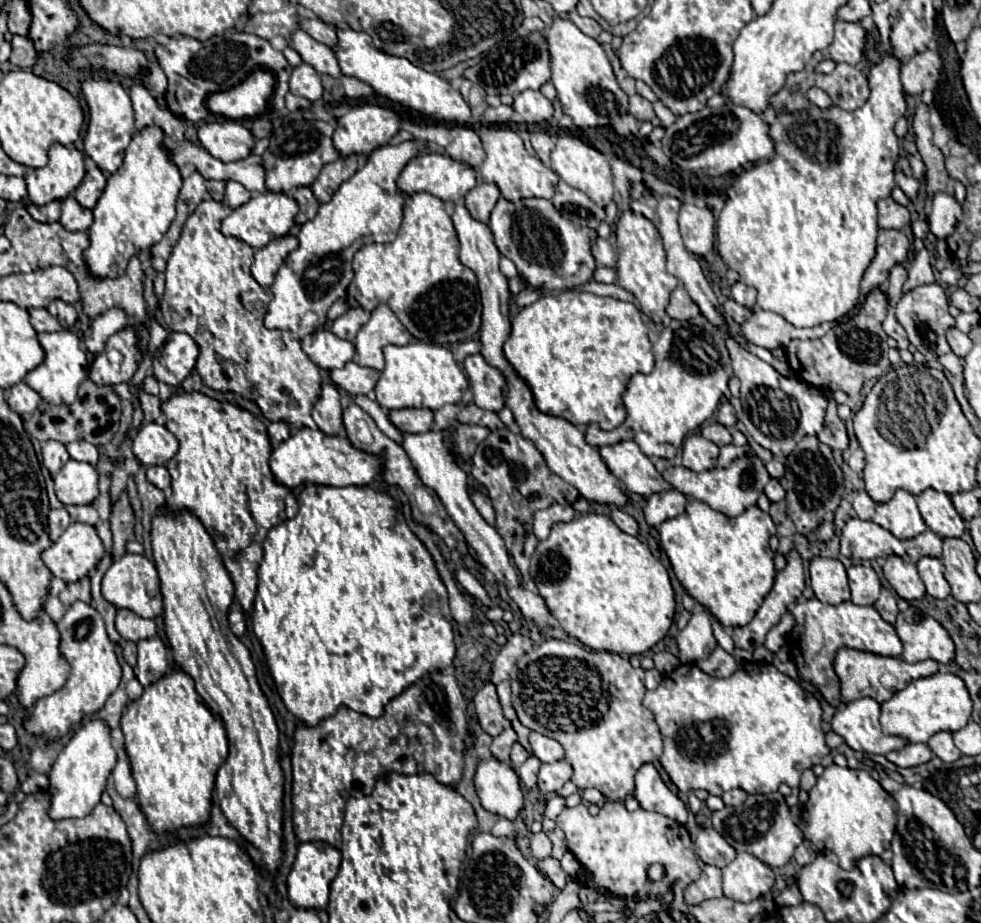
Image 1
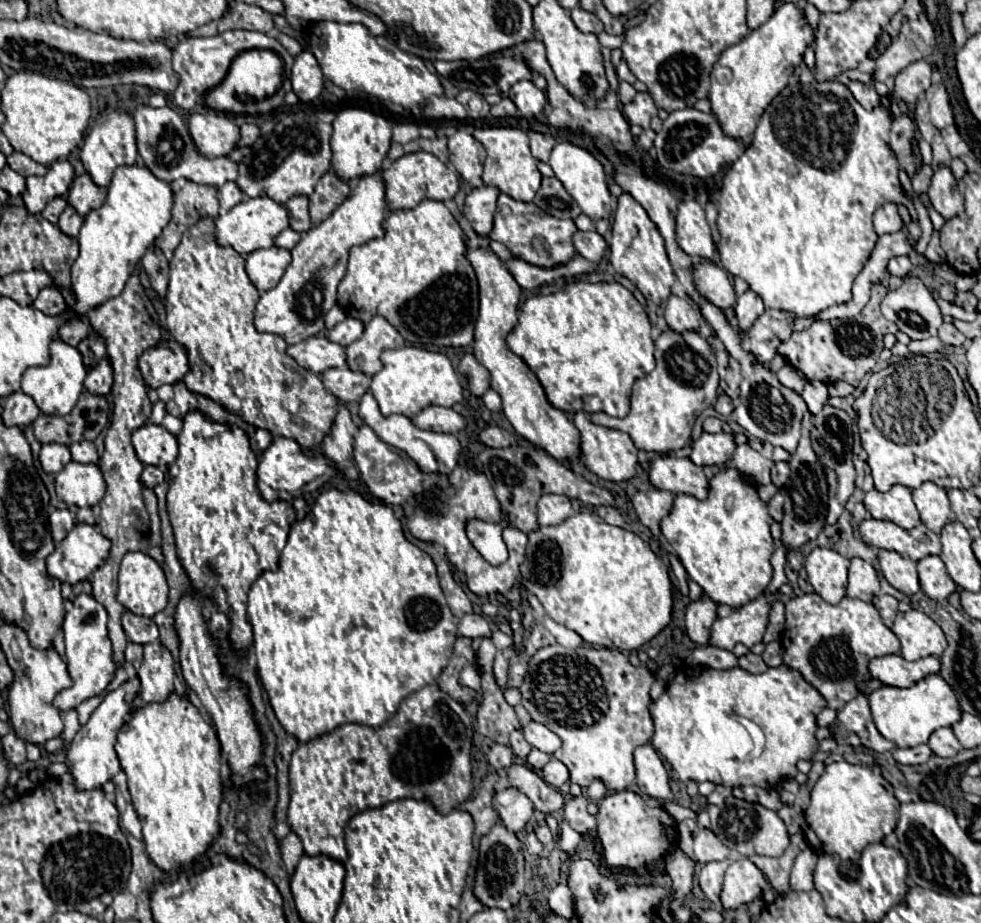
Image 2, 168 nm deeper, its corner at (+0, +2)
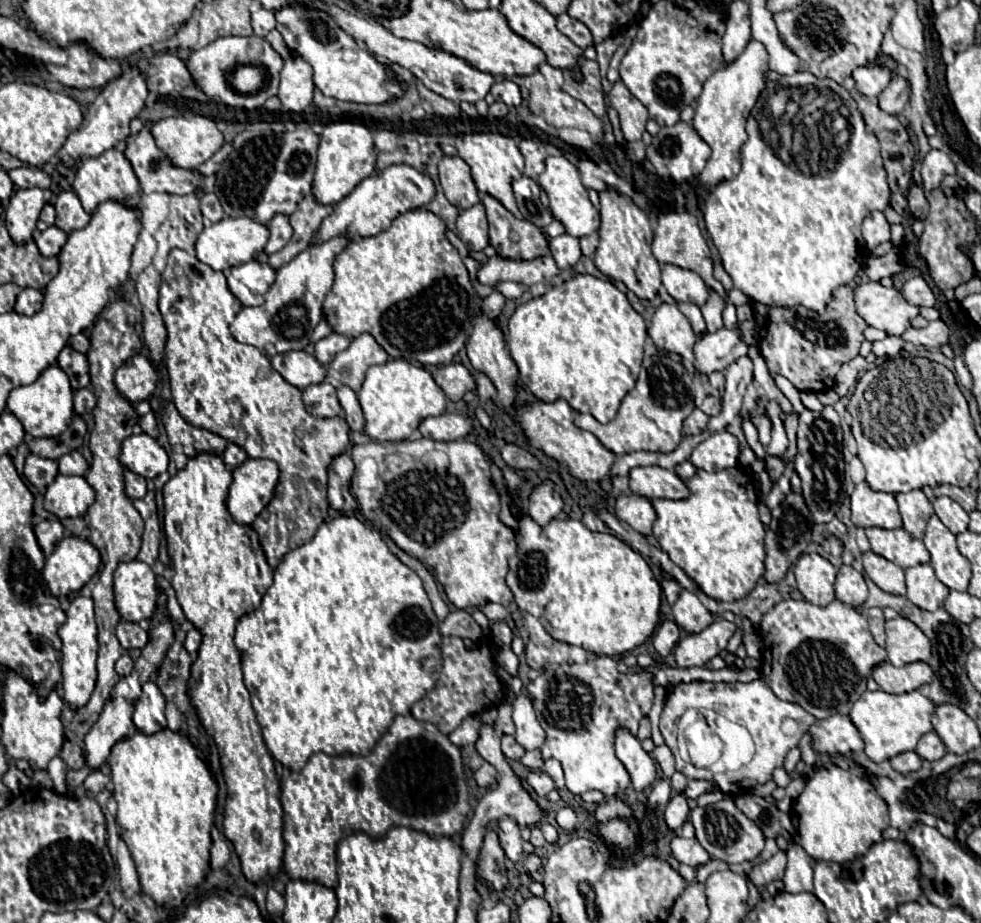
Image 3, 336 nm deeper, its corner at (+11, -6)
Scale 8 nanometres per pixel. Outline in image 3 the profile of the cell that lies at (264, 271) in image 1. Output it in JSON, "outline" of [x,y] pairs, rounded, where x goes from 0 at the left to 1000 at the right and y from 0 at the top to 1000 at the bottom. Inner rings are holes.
{"outline":[[[260,282],[233,290],[233,295],[229,297],[231,297],[231,310],[235,319],[248,332],[268,329],[270,316],[280,306],[280,293],[274,286],[266,286]]]}

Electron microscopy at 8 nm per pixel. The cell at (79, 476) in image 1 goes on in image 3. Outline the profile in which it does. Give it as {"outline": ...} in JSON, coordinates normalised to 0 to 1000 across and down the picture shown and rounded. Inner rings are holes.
{"outline":[[[60,514],[46,533],[46,553],[58,561],[85,559],[95,546],[97,533],[85,516]]]}

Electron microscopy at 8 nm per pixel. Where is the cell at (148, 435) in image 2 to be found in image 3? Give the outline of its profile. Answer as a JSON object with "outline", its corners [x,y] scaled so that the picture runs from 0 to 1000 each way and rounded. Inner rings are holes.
{"outline":[[[148,468],[136,470],[125,479],[121,498],[134,511],[150,520],[156,520],[158,516],[170,511],[170,505],[172,505],[170,490],[160,481],[158,475],[154,475]]]}

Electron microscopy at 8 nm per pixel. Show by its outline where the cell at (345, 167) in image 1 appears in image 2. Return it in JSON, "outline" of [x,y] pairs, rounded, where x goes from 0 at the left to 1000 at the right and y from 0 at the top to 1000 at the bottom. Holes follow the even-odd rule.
{"outline":[[[340,184],[332,186],[318,212],[316,212],[316,234],[318,234],[318,245],[326,243],[357,208],[357,199],[353,195],[349,195]]]}

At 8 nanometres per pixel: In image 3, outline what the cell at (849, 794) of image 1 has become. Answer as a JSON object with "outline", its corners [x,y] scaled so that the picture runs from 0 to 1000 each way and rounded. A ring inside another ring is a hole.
{"outline":[[[855,830],[835,832],[806,875],[806,889],[812,906],[810,912],[831,932],[865,934],[882,925],[892,912],[898,912],[898,901],[906,895],[906,878],[892,852]]]}

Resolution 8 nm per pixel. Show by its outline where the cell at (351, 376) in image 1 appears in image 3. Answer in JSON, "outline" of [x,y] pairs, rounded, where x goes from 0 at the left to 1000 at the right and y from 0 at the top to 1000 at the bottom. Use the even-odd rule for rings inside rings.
{"outline":[[[327,414],[327,416],[317,416],[309,423],[309,438],[313,446],[317,446],[323,453],[339,453],[350,446],[346,433],[344,433],[344,423],[341,418]]]}

